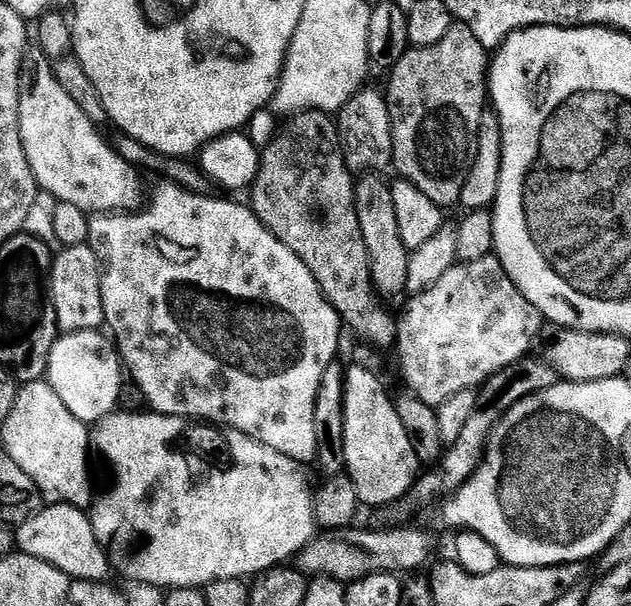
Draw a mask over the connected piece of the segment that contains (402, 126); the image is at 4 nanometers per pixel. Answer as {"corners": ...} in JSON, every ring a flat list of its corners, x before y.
{"corners":[[459,23,453,24,452,29,446,31,446,36,434,43,434,47,409,47,406,55,402,55,402,59,398,59,396,66,390,70,389,77,392,78,388,81,386,98,393,129,392,165,403,180,414,183,418,191,442,207,459,206,462,187,466,187,466,179,470,179,470,167,474,167,474,159,478,155,478,130,490,101,489,72,489,50,478,43,478,35,474,35,470,27]]}

